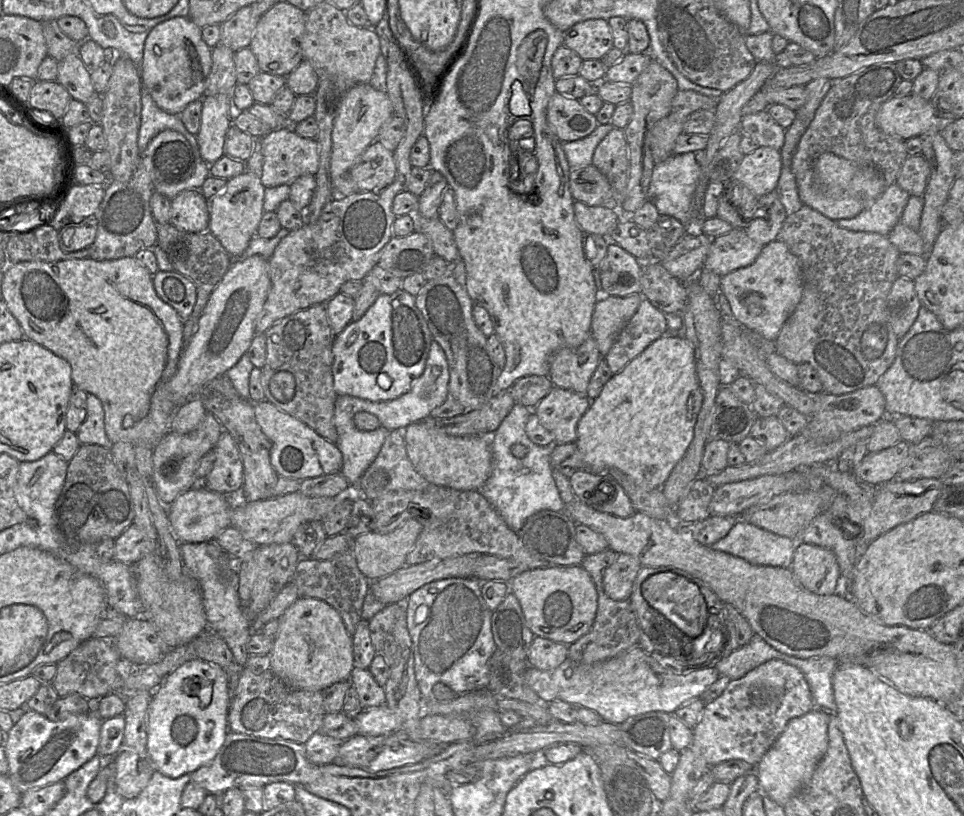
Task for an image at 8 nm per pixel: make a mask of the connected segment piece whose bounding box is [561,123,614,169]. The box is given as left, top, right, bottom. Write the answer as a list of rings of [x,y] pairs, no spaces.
[[[611,123],[598,124],[588,136],[579,140],[562,142],[562,149],[570,169],[591,165],[595,148],[613,128]]]

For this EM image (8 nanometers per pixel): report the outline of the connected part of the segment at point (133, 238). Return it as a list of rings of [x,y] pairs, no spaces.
[[[163,130],[154,136],[140,153],[139,165],[125,182],[109,180],[104,186],[104,198],[94,217],[98,227],[96,238],[89,247],[94,260],[113,260],[135,256],[141,249],[157,244],[157,223],[152,216],[150,198],[158,183],[177,183],[188,179],[195,168],[195,158],[188,140],[174,130]]]

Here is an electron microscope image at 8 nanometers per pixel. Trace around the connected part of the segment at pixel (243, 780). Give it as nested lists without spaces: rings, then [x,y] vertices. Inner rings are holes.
[[[229,732],[222,747],[214,759],[190,774],[190,782],[204,788],[208,794],[223,794],[231,788],[244,790],[252,787],[264,787],[273,782],[290,782],[293,785],[306,786],[317,780],[322,774],[322,766],[312,763],[305,750],[305,745],[284,739],[265,739],[260,737]]]

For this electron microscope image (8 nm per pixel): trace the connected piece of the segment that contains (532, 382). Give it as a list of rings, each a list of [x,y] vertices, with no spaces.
[[[530,375],[516,381],[510,392],[515,404],[521,404],[533,410],[553,387],[548,376]]]

